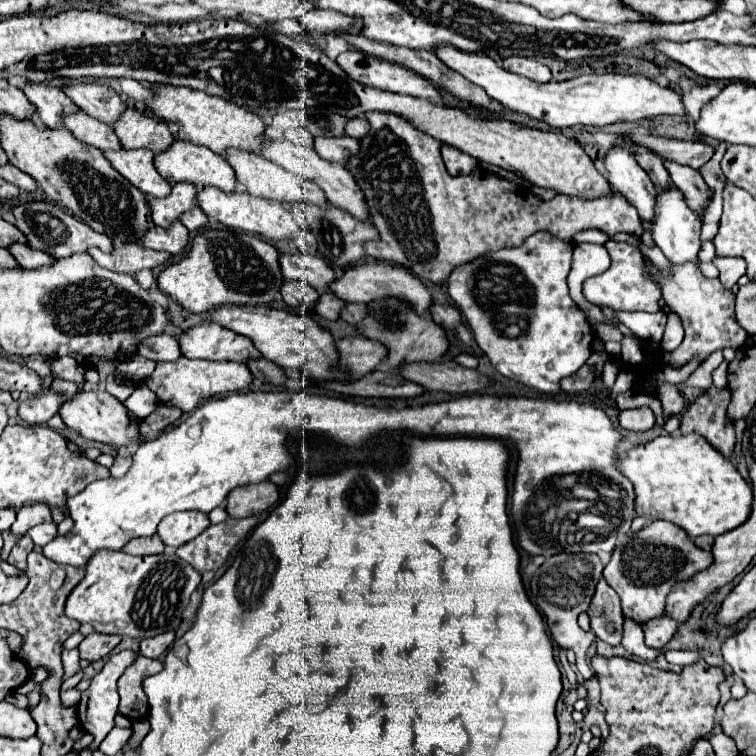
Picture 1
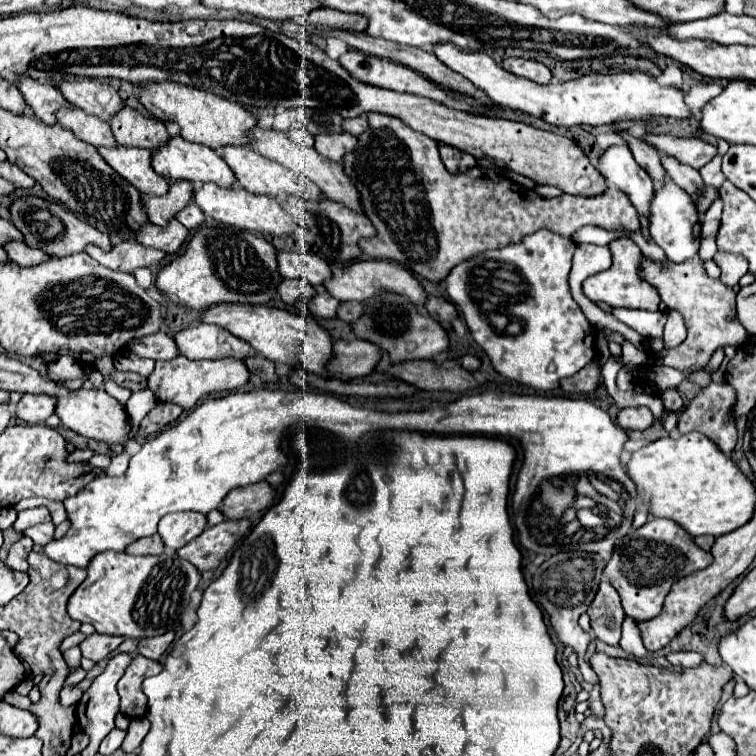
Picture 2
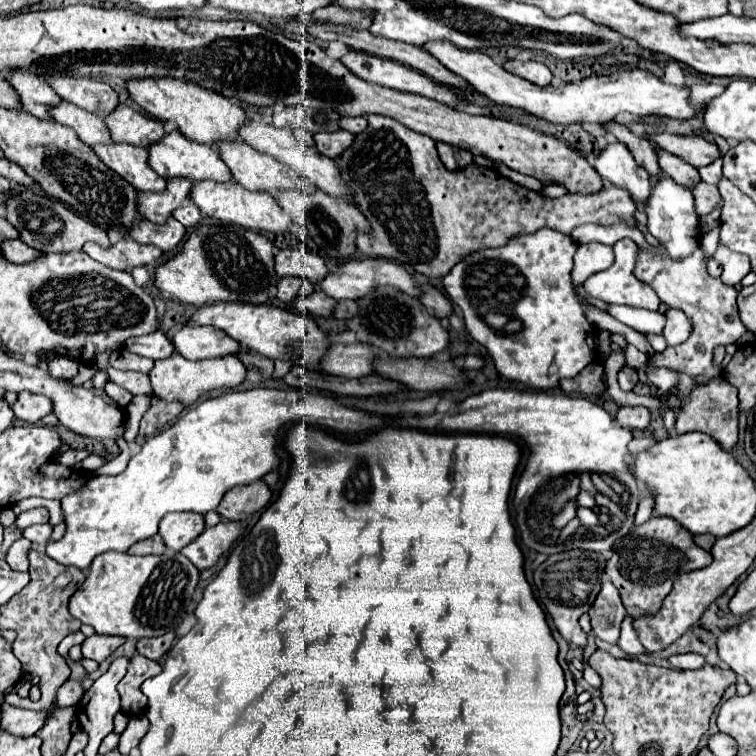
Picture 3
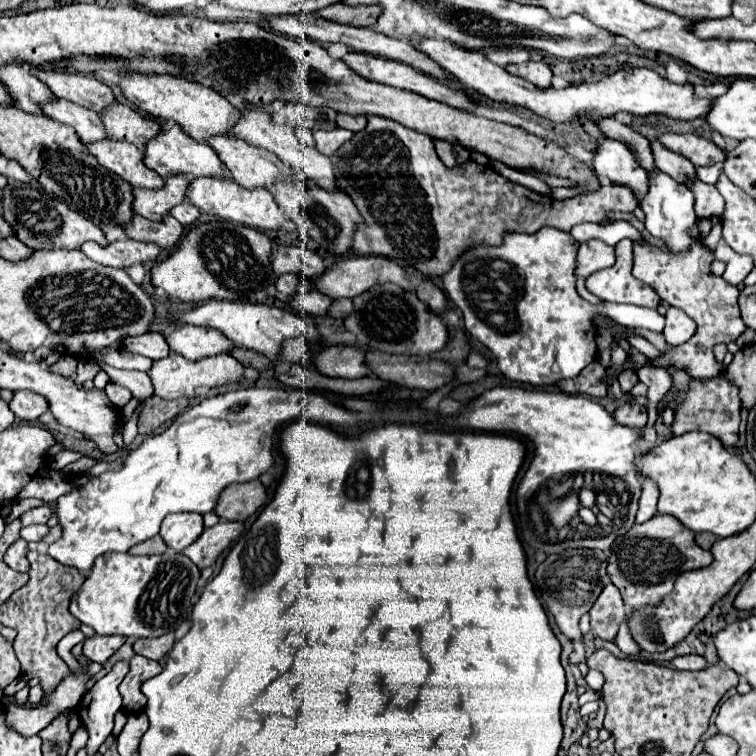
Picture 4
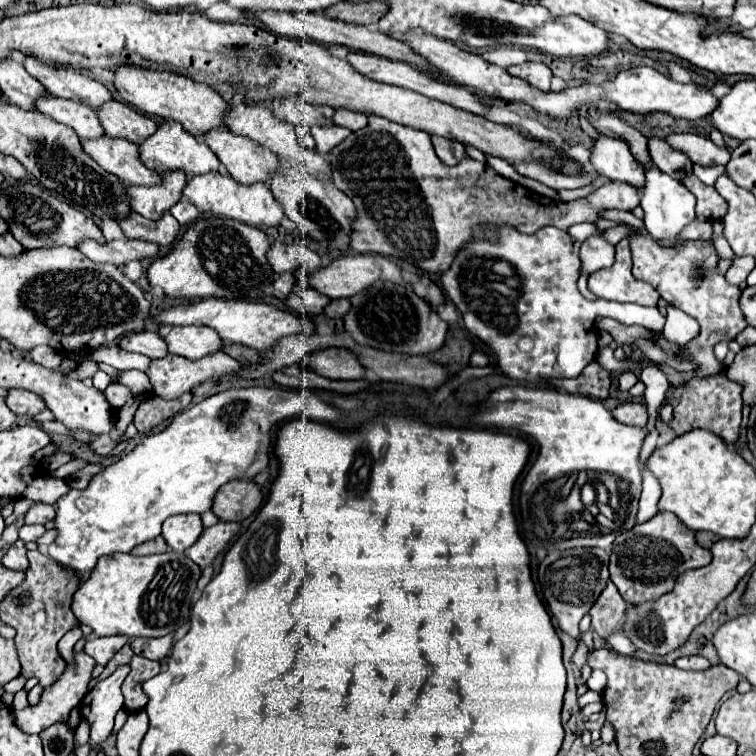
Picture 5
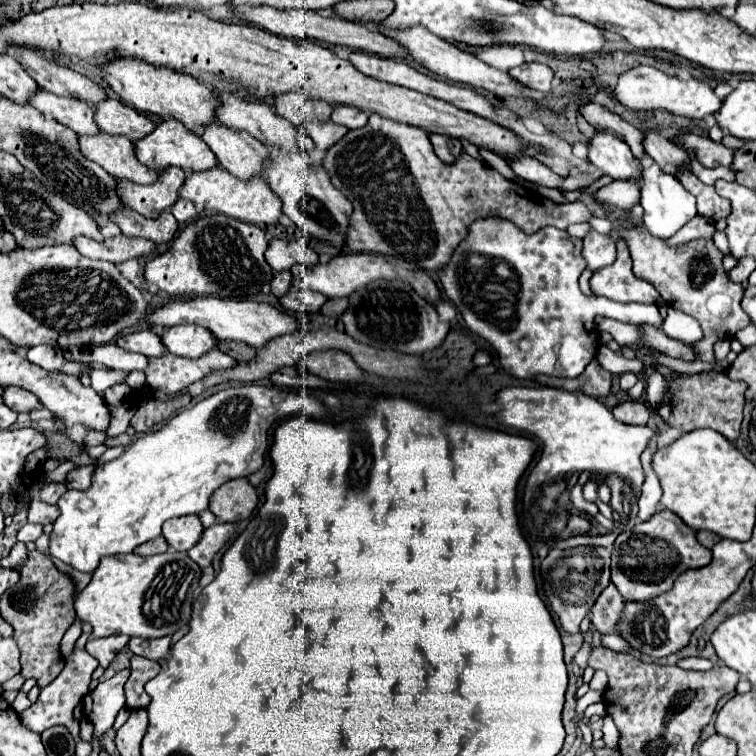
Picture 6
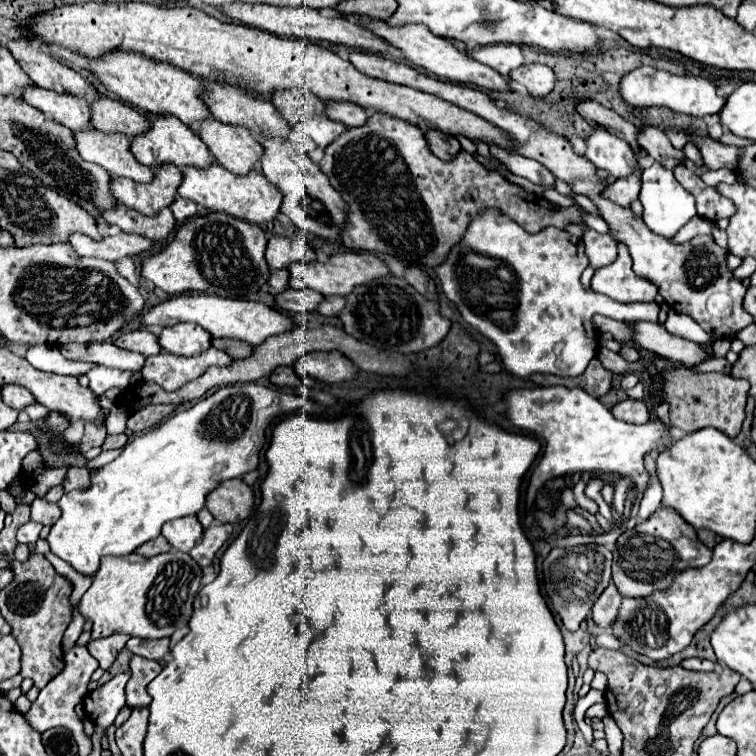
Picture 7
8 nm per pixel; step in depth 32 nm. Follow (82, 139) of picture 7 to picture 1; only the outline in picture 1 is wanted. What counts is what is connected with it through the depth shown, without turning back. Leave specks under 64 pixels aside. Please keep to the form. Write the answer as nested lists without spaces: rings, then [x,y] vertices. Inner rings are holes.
[[[122,148],[120,152],[106,150],[104,156],[140,192],[144,192],[152,198],[162,198],[162,196],[168,196],[168,192],[172,192],[170,190],[172,186],[158,174],[158,170],[154,166],[154,152]]]

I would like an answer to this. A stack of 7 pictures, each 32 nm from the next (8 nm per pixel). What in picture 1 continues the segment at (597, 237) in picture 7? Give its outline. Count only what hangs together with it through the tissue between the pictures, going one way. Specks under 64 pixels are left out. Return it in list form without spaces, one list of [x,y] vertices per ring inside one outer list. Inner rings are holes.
[[[576,244],[574,246],[574,258],[572,258],[572,270],[568,276],[568,288],[570,296],[576,304],[580,304],[584,310],[594,310],[582,296],[582,284],[584,280],[598,276],[610,268],[610,256],[604,246],[598,244]]]

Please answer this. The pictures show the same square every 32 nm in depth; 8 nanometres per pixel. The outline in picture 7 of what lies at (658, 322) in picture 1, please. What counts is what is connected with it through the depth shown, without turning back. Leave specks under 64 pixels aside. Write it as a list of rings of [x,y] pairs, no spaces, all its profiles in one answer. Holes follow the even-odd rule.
[[[488,210],[470,222],[464,238],[450,250],[446,262],[438,266],[436,274],[446,298],[456,304],[462,318],[476,332],[486,336],[498,348],[502,364],[510,374],[518,378],[530,378],[538,372],[556,376],[580,376],[599,349],[596,332],[592,332],[592,318],[596,314],[628,324],[640,320],[658,322],[656,302],[622,304],[602,294],[588,294],[580,284],[580,274],[586,270],[586,266],[588,258],[584,254],[582,238],[574,238],[566,230],[552,226],[540,230],[538,234],[528,234],[508,216],[500,214],[498,210]]]

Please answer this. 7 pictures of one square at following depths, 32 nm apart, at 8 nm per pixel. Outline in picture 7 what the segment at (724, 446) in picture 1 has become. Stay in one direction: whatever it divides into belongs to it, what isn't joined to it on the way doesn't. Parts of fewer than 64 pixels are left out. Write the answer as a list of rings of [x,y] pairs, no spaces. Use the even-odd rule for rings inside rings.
[[[668,370],[662,374],[662,378],[664,378],[662,400],[668,400],[670,404],[670,426],[676,426],[684,432],[694,432],[712,426],[724,432],[728,438],[738,436],[750,388],[746,380],[736,380],[722,372],[698,374],[690,370]]]

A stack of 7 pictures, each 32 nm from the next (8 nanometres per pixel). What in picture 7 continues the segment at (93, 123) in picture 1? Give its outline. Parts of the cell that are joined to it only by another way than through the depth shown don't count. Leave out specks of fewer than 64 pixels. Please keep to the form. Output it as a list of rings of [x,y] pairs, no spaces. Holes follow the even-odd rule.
[[[32,86],[24,92],[24,100],[44,112],[44,116],[64,124],[74,132],[94,130],[90,122],[90,106],[84,98],[70,94],[56,94],[52,90],[44,90],[40,86]]]

